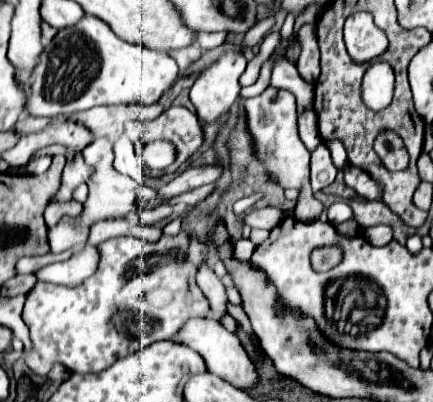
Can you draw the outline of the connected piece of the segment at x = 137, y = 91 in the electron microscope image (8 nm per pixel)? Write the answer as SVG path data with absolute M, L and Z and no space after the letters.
M85 16L75 28L59 30L35 68L27 112L31 116L59 116L111 104L155 104L177 82L177 62L147 46L121 40L107 22Z

